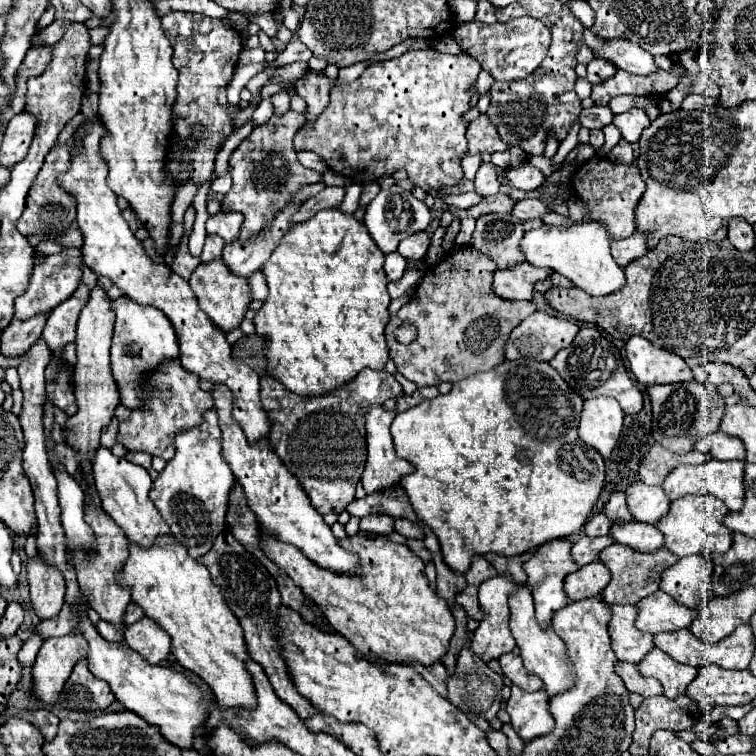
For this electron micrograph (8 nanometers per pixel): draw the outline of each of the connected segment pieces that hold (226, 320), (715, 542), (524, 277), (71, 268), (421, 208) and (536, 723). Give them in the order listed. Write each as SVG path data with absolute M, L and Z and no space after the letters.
M221 258L211 260L207 264L199 264L189 280L189 286L197 294L199 306L223 332L231 332L233 328L239 328L245 312L249 310L249 302L253 300L249 292L249 280L243 280L241 276L231 276L231 270L227 268L227 264L223 264Z
M683 496L679 500L671 502L671 508L667 512L667 516L663 516L663 520L659 520L657 528L665 538L665 548L673 554L677 554L679 558L689 556L689 554L701 554L701 552L727 552L727 548L731 548L733 540L731 540L731 532L723 526L723 518L729 510L725 508L725 504L721 504L717 498L713 496Z
M527 262L511 270L497 270L493 280L493 292L503 300L531 300L533 284L545 280L549 274L549 268L535 268Z
M65 248L61 254L47 256L43 264L35 264L27 292L15 300L17 320L25 320L31 316L37 316L39 312L53 310L75 292L79 282L81 282L81 250L79 248Z
M391 186L387 190L381 190L377 194L377 198L367 206L367 212L365 212L365 226L383 254L395 252L403 238L425 230L429 226L429 222L431 222L429 208L421 200L417 200L409 190L405 190L401 186Z
M511 686L511 698L505 706L511 716L511 726L521 740L529 742L535 736L549 734L553 730L553 716L547 710L547 692L525 692Z

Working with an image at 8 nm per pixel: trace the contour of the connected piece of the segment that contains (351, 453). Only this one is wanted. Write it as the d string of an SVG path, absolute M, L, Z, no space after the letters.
M361 370L355 380L345 384L343 388L325 394L325 396L297 396L289 392L279 380L267 376L267 382L261 382L261 404L271 420L269 442L277 456L283 460L287 470L301 482L315 510L323 516L323 520L331 526L337 522L337 516L347 508L347 504L355 498L355 486L363 476L365 468L365 416L371 404L383 404L389 398L399 398L403 394L401 384L387 372Z

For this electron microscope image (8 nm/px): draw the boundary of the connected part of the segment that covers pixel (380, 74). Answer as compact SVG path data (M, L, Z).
M433 48L409 50L407 54L367 66L367 70L351 84L333 86L331 102L315 124L305 124L295 136L295 150L311 150L323 158L323 162L335 174L347 180L369 184L381 176L391 176L397 170L405 170L409 180L423 190L441 190L457 186L465 176L461 160L467 154L465 130L469 122L463 118L469 112L469 90L477 80L481 66L467 54L441 54Z

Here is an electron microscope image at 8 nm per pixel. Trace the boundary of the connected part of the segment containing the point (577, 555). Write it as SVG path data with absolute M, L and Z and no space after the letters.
M583 536L579 538L573 548L571 548L571 554L573 554L573 560L579 564L579 566L585 566L585 564L591 564L595 560L599 560L599 552L607 546L611 546L615 540L611 536L601 536L601 538L591 538L591 536Z

